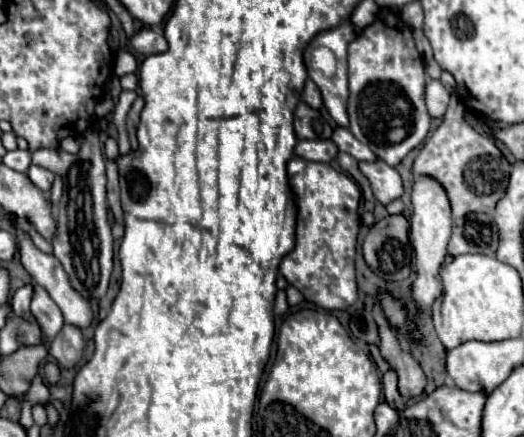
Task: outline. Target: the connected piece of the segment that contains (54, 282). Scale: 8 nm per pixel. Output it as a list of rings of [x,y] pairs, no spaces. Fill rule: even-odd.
[[[16,227],[16,241],[18,241],[20,261],[22,261],[24,269],[32,275],[34,283],[42,285],[42,287],[48,291],[48,295],[50,295],[50,297],[54,299],[54,303],[60,307],[60,311],[62,311],[62,315],[64,315],[64,321],[66,321],[66,323],[72,323],[72,325],[76,325],[76,327],[86,327],[86,325],[90,325],[90,321],[92,321],[90,303],[88,303],[84,297],[80,297],[80,295],[72,289],[72,285],[70,285],[70,281],[68,281],[68,275],[66,275],[66,271],[62,269],[62,263],[60,263],[54,255],[42,253],[42,251],[32,243],[30,235],[28,235],[26,231],[18,229],[18,227]]]

